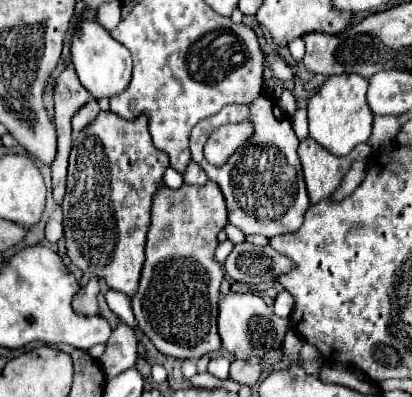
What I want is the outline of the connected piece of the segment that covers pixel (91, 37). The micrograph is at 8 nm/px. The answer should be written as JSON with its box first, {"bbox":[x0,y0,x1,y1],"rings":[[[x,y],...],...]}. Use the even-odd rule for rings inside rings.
{"bbox":[71,21,131,101],"rings":[[[83,21],[71,43],[71,61],[75,65],[81,85],[91,93],[95,101],[111,99],[111,95],[121,95],[131,83],[131,55],[127,47],[117,43],[109,31],[105,31],[99,21]]]}

